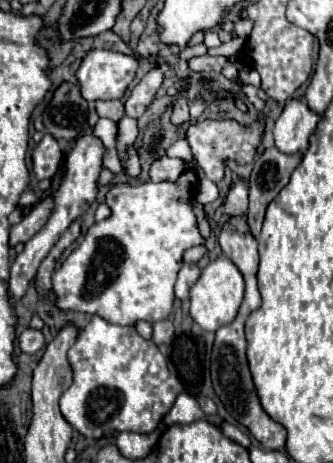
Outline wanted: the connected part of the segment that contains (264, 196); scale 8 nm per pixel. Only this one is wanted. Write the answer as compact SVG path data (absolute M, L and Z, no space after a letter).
M275 146L267 148L261 158L255 162L249 178L249 210L247 220L253 236L261 234L265 220L265 210L269 202L279 194L281 188L289 184L291 172L301 162L301 152L283 154Z

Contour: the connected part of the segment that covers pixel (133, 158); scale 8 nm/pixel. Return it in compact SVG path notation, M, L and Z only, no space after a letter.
M133 148L129 152L129 160L127 160L125 168L127 168L127 174L129 174L131 182L135 182L139 178L139 174L141 174L141 164L139 164L139 158L137 158L137 154L135 154Z

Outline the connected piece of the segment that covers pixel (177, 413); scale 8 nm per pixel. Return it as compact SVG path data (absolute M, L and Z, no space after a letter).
M181 392L173 404L173 408L169 410L169 414L165 416L165 424L171 426L171 424L187 424L191 420L211 420L213 424L221 424L221 418L219 416L205 416L199 402L187 394L187 392Z

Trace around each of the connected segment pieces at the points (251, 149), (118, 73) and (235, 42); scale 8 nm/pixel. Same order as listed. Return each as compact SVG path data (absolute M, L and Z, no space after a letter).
M201 120L187 130L187 142L191 146L193 158L205 170L205 176L213 182L223 178L223 160L233 158L239 164L247 164L253 160L255 150L261 144L261 124L253 124L251 128L241 128L235 120Z
M89 50L75 72L81 96L87 102L123 98L137 70L137 60L123 52Z
M233 38L217 48L210 48L208 54L230 59L237 54L241 54L245 50L245 44L247 44L247 38Z

